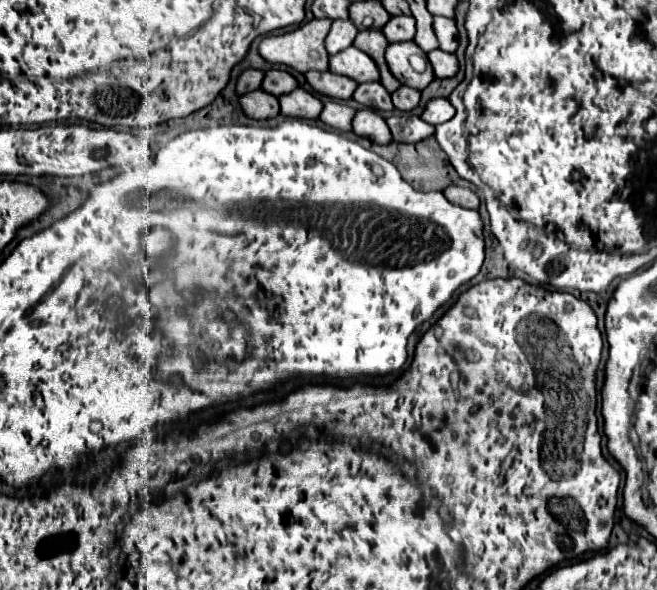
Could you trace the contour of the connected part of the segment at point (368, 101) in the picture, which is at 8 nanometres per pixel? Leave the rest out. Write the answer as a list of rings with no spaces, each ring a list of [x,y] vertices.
[[[362,83],[354,91],[354,101],[360,105],[380,109],[380,111],[394,111],[390,93],[380,85],[380,83]]]

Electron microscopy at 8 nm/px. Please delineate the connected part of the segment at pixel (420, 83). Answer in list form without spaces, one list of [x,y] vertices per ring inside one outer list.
[[[406,41],[406,43],[390,43],[388,49],[386,49],[386,61],[388,61],[388,67],[392,71],[392,75],[402,83],[402,85],[408,85],[408,87],[414,87],[418,91],[426,89],[436,77],[434,77],[434,71],[428,63],[426,71],[424,73],[416,73],[412,67],[410,67],[410,55],[418,53],[420,57],[426,57],[426,53],[422,49],[418,49],[418,45],[414,45],[412,41]]]

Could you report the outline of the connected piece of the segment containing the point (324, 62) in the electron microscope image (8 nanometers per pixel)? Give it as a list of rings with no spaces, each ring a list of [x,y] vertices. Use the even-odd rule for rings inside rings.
[[[312,19],[290,33],[264,37],[258,51],[266,61],[292,67],[300,73],[328,71],[328,53],[324,39],[330,31],[330,25],[330,19]],[[310,51],[316,51],[320,57],[312,59]]]

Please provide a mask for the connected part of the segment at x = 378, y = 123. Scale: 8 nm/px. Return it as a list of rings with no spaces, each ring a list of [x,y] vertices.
[[[368,109],[358,111],[354,121],[352,121],[352,127],[354,127],[356,135],[360,135],[364,139],[370,139],[372,143],[388,145],[392,141],[392,135],[390,135],[390,129],[388,129],[386,121],[374,111],[368,111]]]

